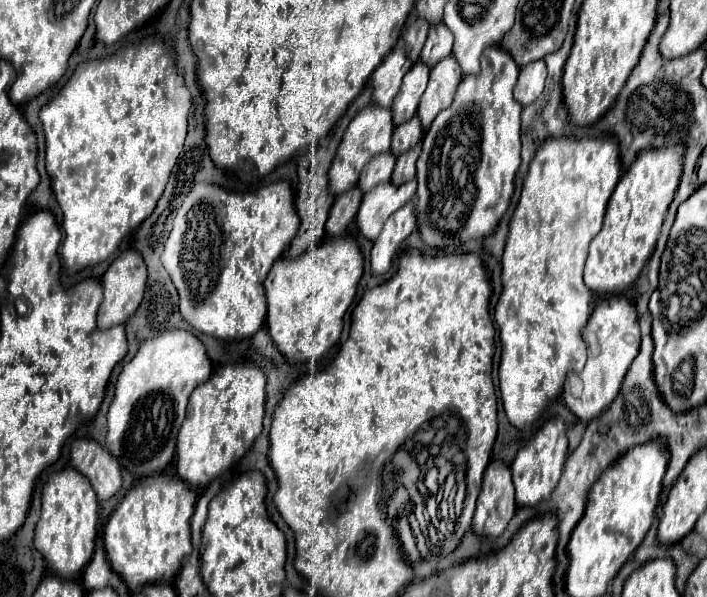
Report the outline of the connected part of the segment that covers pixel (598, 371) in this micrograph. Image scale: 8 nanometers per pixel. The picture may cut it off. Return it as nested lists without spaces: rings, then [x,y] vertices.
[[[617,295],[601,301],[593,309],[581,335],[587,345],[587,365],[577,377],[567,375],[563,385],[563,399],[567,409],[575,417],[579,417],[581,421],[591,421],[597,417],[599,407],[609,407],[611,401],[617,397],[623,377],[629,371],[631,361],[639,353],[641,337],[639,337],[639,321],[633,303],[625,295]]]

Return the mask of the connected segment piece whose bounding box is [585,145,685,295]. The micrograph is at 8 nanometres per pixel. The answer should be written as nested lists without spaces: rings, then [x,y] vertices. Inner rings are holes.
[[[665,145],[665,149],[647,149],[619,179],[597,237],[591,241],[585,263],[585,285],[597,295],[623,293],[639,275],[655,249],[667,207],[673,201],[683,173],[685,145]]]

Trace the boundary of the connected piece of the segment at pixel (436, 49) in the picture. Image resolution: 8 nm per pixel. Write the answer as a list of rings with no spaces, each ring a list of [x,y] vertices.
[[[443,23],[431,25],[427,41],[425,41],[425,47],[423,47],[419,59],[425,65],[433,67],[435,63],[439,63],[441,59],[445,59],[445,57],[451,55],[451,47],[453,47],[453,35],[451,35],[451,31]]]

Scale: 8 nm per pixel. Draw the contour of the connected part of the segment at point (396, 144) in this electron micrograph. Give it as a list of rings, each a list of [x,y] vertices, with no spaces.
[[[415,115],[413,119],[405,121],[405,125],[397,125],[393,131],[393,141],[391,141],[391,151],[393,155],[405,153],[409,147],[413,147],[419,139],[423,137],[423,127],[419,117]]]

